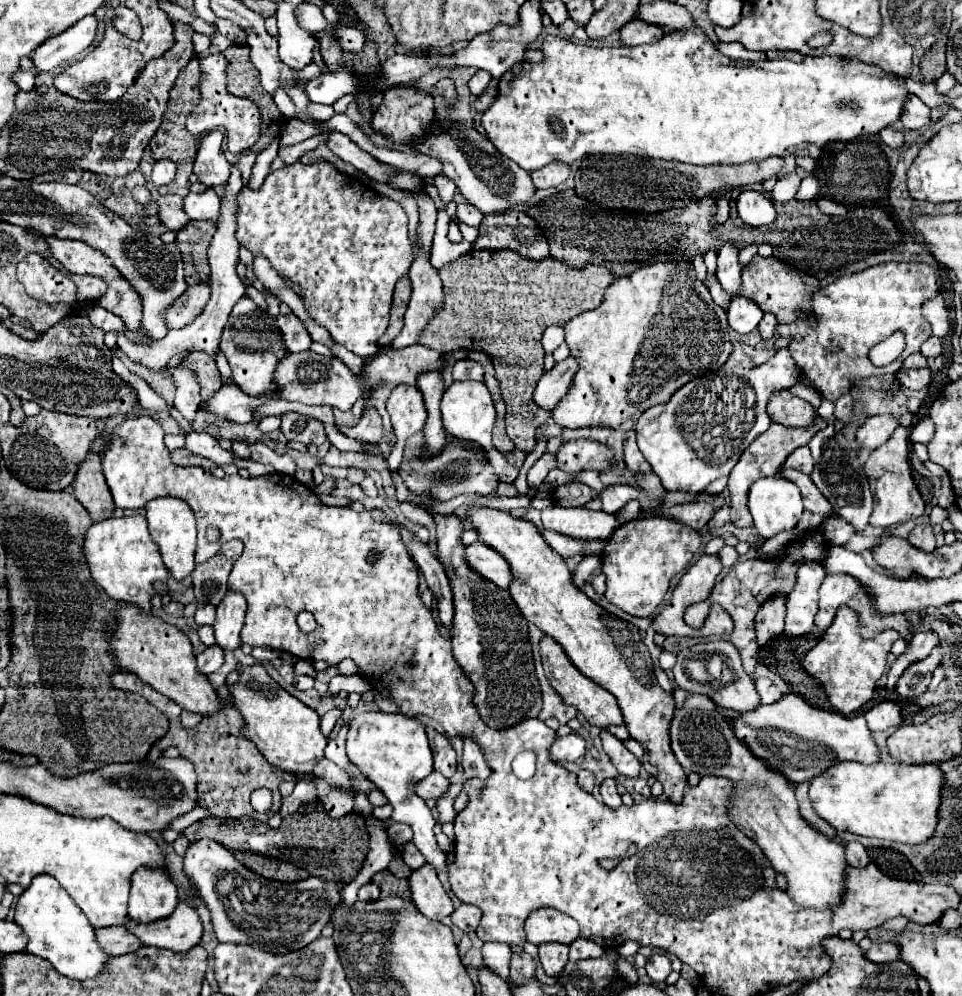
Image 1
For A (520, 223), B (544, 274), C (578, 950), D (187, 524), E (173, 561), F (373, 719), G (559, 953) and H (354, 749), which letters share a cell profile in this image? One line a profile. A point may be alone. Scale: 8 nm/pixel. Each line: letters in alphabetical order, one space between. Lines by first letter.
A
B
C
D E
F H
G

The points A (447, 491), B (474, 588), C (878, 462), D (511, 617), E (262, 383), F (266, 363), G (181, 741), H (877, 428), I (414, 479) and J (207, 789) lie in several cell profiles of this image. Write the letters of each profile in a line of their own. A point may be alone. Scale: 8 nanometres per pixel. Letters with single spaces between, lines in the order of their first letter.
A I
B D
C
E F
G J
H

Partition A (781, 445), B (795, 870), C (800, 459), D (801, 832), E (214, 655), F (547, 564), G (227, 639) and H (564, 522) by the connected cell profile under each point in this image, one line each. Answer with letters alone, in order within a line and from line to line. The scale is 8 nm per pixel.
A
B D
C
E
F
G
H

